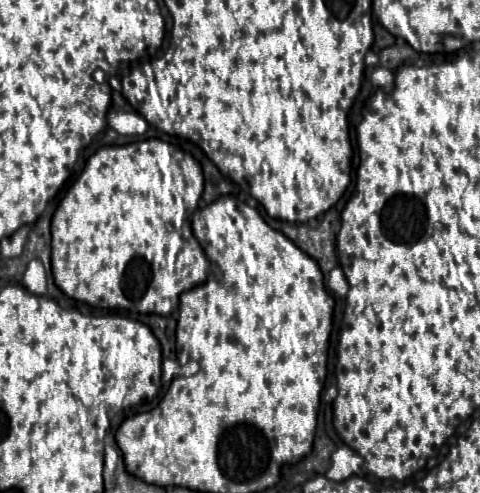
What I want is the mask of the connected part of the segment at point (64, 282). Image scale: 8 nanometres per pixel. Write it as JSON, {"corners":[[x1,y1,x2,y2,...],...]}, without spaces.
{"corners":[[150,138,96,150,52,216,52,274,56,286,70,298,96,308,122,308,162,316,172,314,180,294,202,284,208,272,206,254,198,240,194,240,190,228,190,216,198,208,202,186,202,168,196,158,164,140]]}

